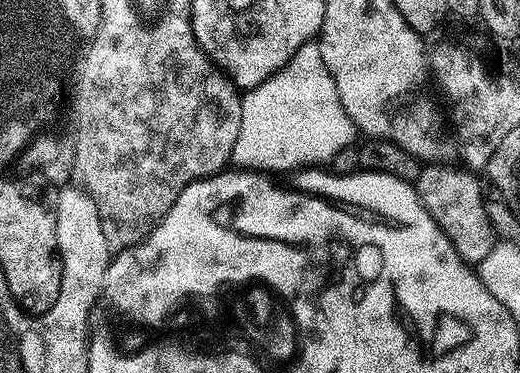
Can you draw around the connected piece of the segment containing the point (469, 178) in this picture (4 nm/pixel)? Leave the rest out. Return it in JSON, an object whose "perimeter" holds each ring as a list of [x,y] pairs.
{"perimeter":[[[422,166],[415,184],[417,196],[421,198],[427,213],[431,213],[434,224],[440,227],[441,234],[446,235],[457,250],[457,258],[470,265],[480,265],[483,257],[491,253],[495,242],[495,232],[485,208],[483,183],[472,170],[459,171],[453,166]]]}

